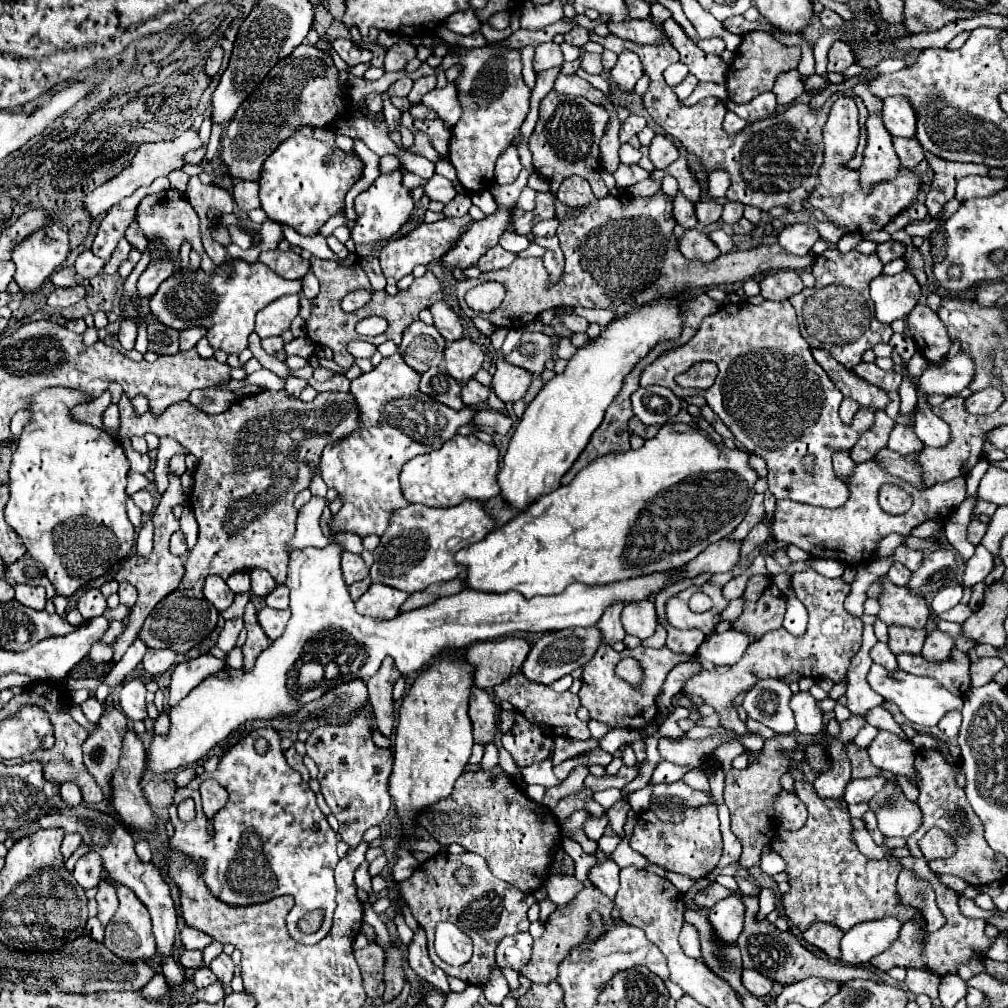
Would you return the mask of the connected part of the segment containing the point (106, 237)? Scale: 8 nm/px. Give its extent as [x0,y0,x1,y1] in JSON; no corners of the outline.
[92,177,170,261]

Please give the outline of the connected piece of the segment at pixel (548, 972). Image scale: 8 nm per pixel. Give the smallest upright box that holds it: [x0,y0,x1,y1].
[520,885,614,983]

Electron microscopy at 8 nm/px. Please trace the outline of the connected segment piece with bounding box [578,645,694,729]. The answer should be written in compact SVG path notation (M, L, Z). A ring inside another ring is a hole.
M600 645L594 659L582 671L582 687L580 687L578 697L580 697L582 705L590 711L590 719L608 725L610 729L616 729L616 727L618 729L646 729L656 717L656 699L662 691L666 675L678 663L686 663L686 661L692 661L692 659L694 659L694 655L674 653L668 647L650 649L650 647L640 645L640 647L634 649L624 649L622 653L616 653L612 649L612 645ZM624 657L634 657L642 663L644 683L642 683L640 689L630 687L620 677L616 677L614 665L616 665L616 661L620 661Z

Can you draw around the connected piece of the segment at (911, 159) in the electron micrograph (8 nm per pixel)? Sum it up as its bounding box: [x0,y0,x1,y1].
[894,137,924,169]

